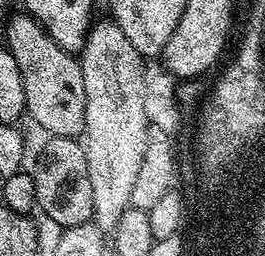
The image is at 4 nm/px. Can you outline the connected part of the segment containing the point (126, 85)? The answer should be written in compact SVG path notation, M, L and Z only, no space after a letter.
M112 19L95 20L86 35L86 41L80 50L80 62L84 77L84 94L87 99L84 107L84 136L81 138L82 150L88 159L88 175L92 179L92 195L94 199L93 222L103 231L112 231L116 223L120 223L120 215L131 208L132 187L136 187L136 175L140 175L140 167L148 155L151 144L152 126L145 115L145 69L147 62L128 43L124 31Z

